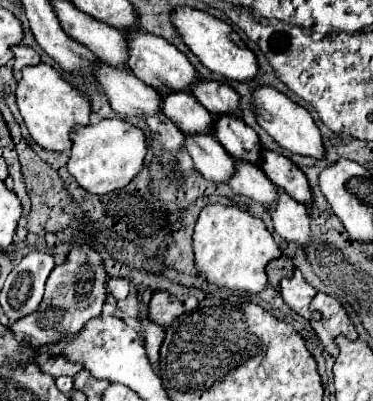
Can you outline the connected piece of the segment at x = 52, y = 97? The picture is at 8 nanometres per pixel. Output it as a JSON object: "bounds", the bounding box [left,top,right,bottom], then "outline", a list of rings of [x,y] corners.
{"bounds":[16,63,90,151],"outline":[[[46,63],[22,69],[22,79],[16,85],[16,105],[28,127],[28,133],[44,149],[52,151],[70,149],[72,145],[70,133],[74,131],[74,125],[88,125],[90,115],[88,99],[78,89],[74,89],[52,65]]]}

